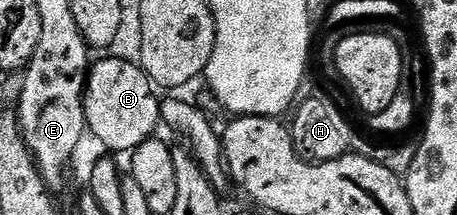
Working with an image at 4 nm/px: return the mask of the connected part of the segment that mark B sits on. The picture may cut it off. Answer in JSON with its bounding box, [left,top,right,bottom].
[83,57,161,151]

